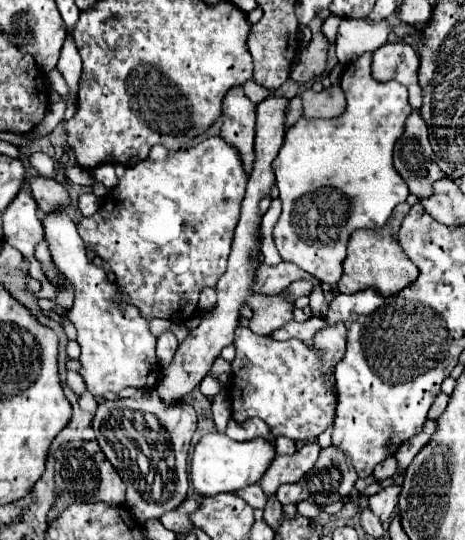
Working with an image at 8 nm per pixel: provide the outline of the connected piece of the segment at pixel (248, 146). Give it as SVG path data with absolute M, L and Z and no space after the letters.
M242 85L232 87L222 103L222 137L238 147L246 173L250 175L254 161L256 105L246 97Z

